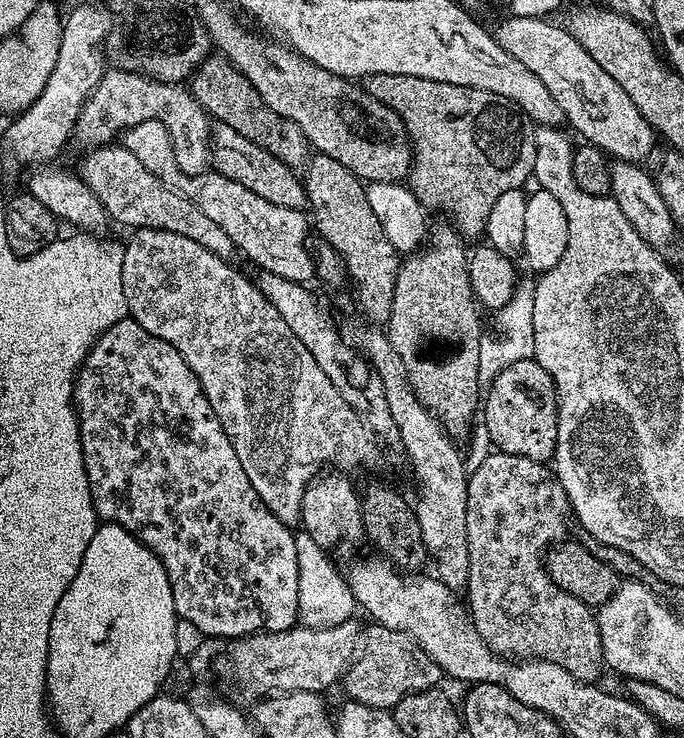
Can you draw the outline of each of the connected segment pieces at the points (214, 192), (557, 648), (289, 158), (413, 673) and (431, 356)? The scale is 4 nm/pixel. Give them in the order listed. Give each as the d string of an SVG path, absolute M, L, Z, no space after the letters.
M163 119L143 120L138 126L128 129L123 133L122 147L130 150L134 158L138 158L138 162L142 162L142 166L154 174L154 178L194 202L202 214L218 222L218 226L230 234L233 245L239 251L241 248L257 264L257 269L297 282L308 282L308 279L316 276L313 253L308 253L310 220L304 212L274 206L274 202L266 202L266 198L250 194L246 186L238 186L238 182L219 176L214 170L203 172L200 176L188 176L182 170L181 161L176 161L177 149Z
M492 450L476 469L473 467L468 477L466 494L470 550L466 611L486 646L490 646L500 656L549 660L562 666L562 670L574 674L574 678L596 682L606 672L596 612L560 589L548 576L548 569L542 559L553 545L565 539L564 531L568 528L571 512L572 503L551 467L525 456L506 454L499 450Z
M209 58L197 66L190 77L192 96L201 104L203 111L215 123L230 126L230 130L238 130L242 138L250 138L254 146L262 146L262 150L270 150L274 158L291 166L303 165L310 156L310 145L307 138L290 122L290 118L282 118L282 114L274 114L266 102L254 90L254 86L232 64L223 58Z
M372 626L369 632L367 629L366 635L363 637L362 654L357 655L348 665L348 671L345 672L342 681L342 688L348 691L346 696L349 700L357 700L359 704L365 704L371 708L391 710L396 707L398 702L402 702L402 698L406 698L415 692L425 692L437 687L441 683L439 680L442 680L442 673L438 662L434 662L434 658L430 658L430 654L426 654L426 650L418 647L409 636L398 630Z
M433 227L426 243L401 259L386 335L402 358L410 386L422 406L453 441L461 442L471 434L472 423L477 423L482 408L478 384L482 308L470 286L465 241L455 227L447 227Z

